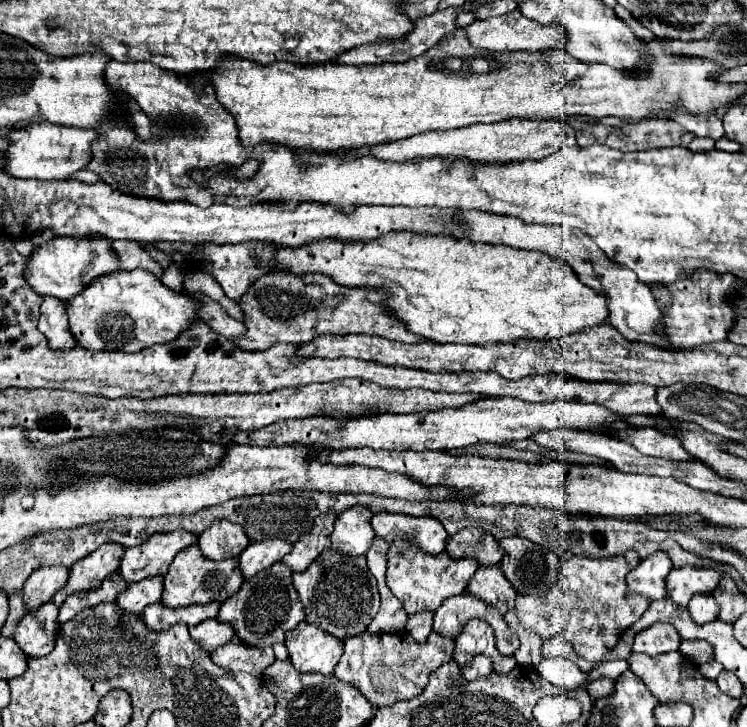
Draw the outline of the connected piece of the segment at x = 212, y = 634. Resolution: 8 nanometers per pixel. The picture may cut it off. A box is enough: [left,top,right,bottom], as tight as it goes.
[189,620,235,654]

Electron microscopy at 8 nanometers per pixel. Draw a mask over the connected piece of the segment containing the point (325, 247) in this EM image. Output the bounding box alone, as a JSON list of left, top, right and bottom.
[277,232,609,346]

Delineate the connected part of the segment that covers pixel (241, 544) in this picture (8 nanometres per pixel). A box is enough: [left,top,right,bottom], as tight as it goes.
[197,520,249,560]

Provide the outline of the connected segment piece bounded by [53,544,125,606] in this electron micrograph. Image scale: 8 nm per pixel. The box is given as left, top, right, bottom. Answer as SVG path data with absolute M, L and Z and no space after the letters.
M105 544L99 550L95 550L93 554L75 562L69 570L67 586L53 596L53 604L61 606L65 602L65 598L73 592L89 590L91 586L99 588L101 580L119 568L119 560L121 560L123 552L125 550L119 544Z

